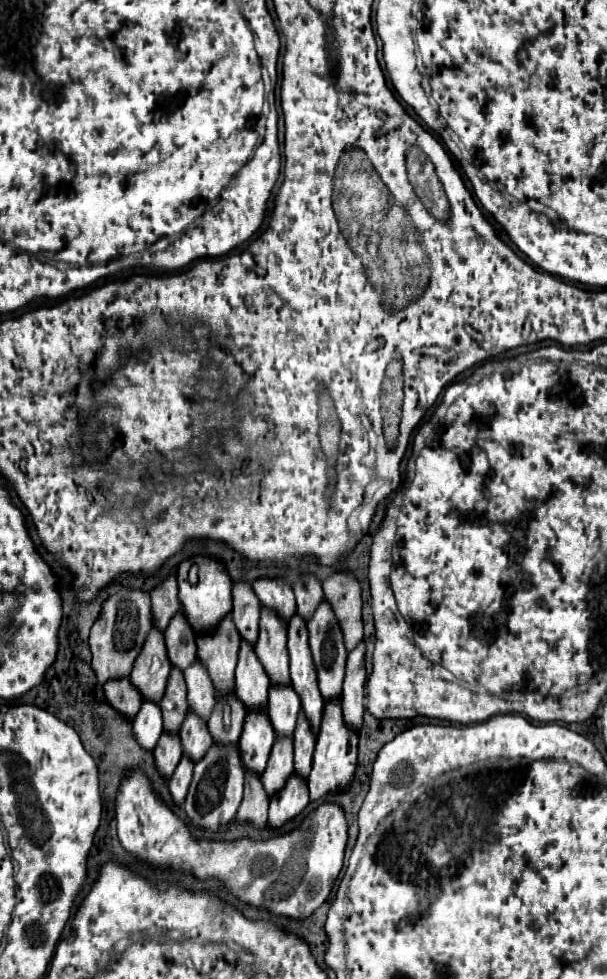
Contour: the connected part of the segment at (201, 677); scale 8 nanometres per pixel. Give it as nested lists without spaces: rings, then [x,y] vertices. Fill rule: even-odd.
[[[196,661],[184,671],[184,677],[186,677],[186,689],[188,689],[188,707],[192,713],[196,713],[206,721],[208,713],[212,713],[216,705],[212,681],[206,673],[206,667],[200,661]]]

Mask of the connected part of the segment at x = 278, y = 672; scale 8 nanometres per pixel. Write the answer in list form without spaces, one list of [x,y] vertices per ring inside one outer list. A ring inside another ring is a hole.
[[[262,609],[260,615],[260,637],[254,651],[270,677],[272,685],[288,685],[288,649],[286,649],[286,623],[276,613]]]

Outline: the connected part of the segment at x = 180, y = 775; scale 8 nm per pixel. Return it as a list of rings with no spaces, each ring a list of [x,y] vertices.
[[[182,757],[182,761],[178,763],[170,783],[168,783],[168,789],[170,789],[170,797],[172,797],[172,803],[174,805],[182,805],[184,803],[184,797],[188,793],[188,785],[192,781],[192,769],[194,769],[194,763],[186,757]]]

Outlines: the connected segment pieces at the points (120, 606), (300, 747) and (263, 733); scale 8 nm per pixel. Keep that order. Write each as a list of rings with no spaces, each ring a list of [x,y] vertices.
[[[126,589],[116,593],[104,603],[100,619],[94,623],[90,631],[90,649],[92,649],[92,669],[100,685],[110,679],[128,677],[132,665],[152,629],[152,613],[150,613],[150,597],[136,589]]]
[[[300,713],[298,725],[296,725],[296,731],[294,731],[294,773],[298,777],[306,779],[310,775],[314,741],[316,741],[316,737],[312,735],[304,713]]]
[[[248,713],[244,721],[244,731],[238,743],[240,757],[244,757],[244,769],[252,773],[264,773],[272,745],[274,745],[272,725],[266,713]]]

